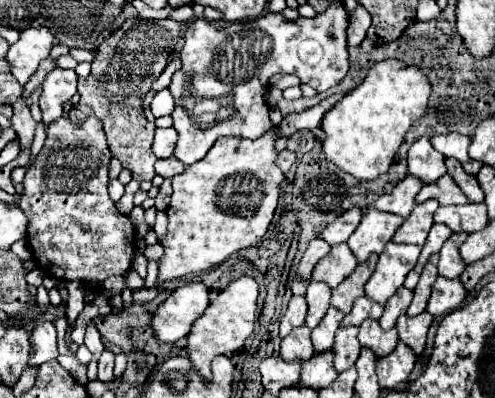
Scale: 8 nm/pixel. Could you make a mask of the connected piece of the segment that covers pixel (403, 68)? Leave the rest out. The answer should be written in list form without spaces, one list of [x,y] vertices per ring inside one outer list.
[[[398,59],[374,63],[364,81],[324,115],[320,125],[326,135],[322,141],[324,157],[356,179],[370,181],[386,173],[404,141],[404,133],[426,113],[430,93],[432,87],[418,67]]]

